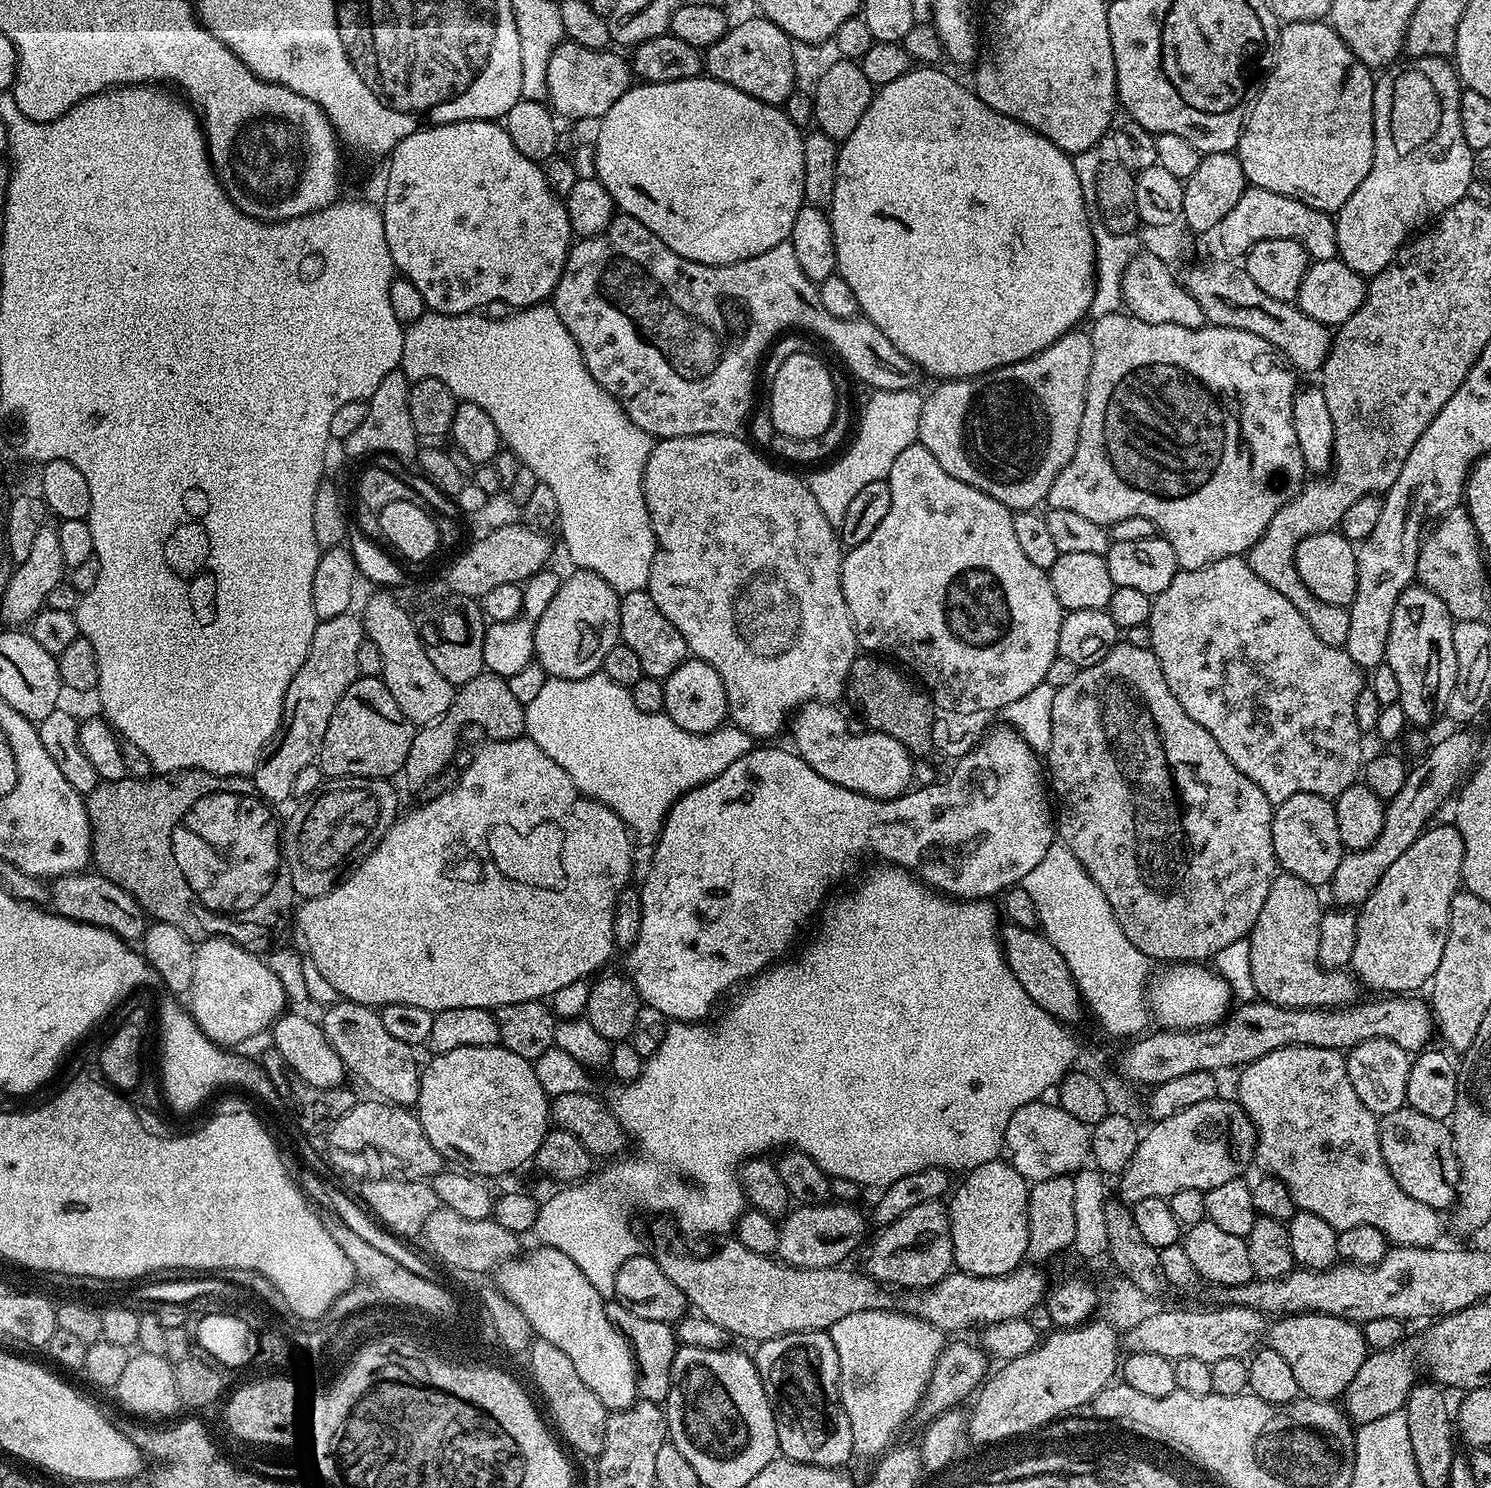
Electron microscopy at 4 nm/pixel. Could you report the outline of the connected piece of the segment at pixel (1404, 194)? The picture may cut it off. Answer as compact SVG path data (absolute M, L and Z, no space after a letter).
M1442 56L1412 58L1407 62L1409 64L1405 68L1389 67L1383 73L1385 76L1375 81L1372 99L1374 158L1370 174L1362 178L1358 190L1346 198L1334 216L1339 259L1350 266L1350 270L1365 278L1377 276L1413 233L1435 221L1459 200L1465 199L1469 195L1468 187L1472 180L1474 184L1474 150L1462 134L1462 85L1455 67Z

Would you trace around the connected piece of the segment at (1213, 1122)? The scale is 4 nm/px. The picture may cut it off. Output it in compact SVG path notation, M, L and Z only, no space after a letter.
M1235 1099L1207 1100L1195 1106L1186 1106L1165 1120L1155 1121L1149 1132L1145 1131L1138 1142L1138 1150L1134 1150L1134 1158L1130 1158L1130 1166L1119 1173L1119 1199L1131 1206L1142 1202L1144 1198L1165 1198L1178 1194L1178 1190L1198 1190L1208 1192L1214 1186L1222 1186L1231 1180L1239 1180L1245 1175L1248 1167L1253 1167L1256 1155L1256 1127L1244 1112L1244 1107Z

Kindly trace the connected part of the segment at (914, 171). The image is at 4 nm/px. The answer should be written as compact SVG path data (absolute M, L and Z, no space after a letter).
M916 66L906 74L894 78L894 82L879 85L878 91L873 95L870 106L866 110L866 114L862 114L862 119L858 121L858 126L854 126L850 138L846 138L839 145L838 178L834 178L830 219L834 230L834 246L836 247L836 271L842 278L846 278L846 283L850 285L850 290L854 290L854 298L858 298L860 312L874 326L878 326L878 330L882 330L882 334L886 334L886 338L890 338L890 342L894 342L897 350L906 358L910 358L910 362L914 362L921 373L928 375L929 372L930 375L940 376L936 378L943 378L944 380L962 380L969 376L981 376L983 372L993 372L994 369L1002 366L1017 364L1042 350L1046 350L1046 346L1058 342L1058 338L1062 338L1067 332L1073 331L1079 325L1076 323L1084 315L1087 317L1091 313L1094 290L1096 289L1096 237L1094 235L1094 224L1088 221L1090 204L1082 194L1078 174L1074 174L1072 156L1067 152L1063 152L1058 146L1054 146L1054 142L1050 142L1050 138L1038 134L1030 126L1026 126L1014 118L1006 118L1006 114L998 114L998 110L990 110L990 106L986 106L986 102L979 100L971 87L963 88L954 77L947 76L946 73L939 72L940 70L936 66Z

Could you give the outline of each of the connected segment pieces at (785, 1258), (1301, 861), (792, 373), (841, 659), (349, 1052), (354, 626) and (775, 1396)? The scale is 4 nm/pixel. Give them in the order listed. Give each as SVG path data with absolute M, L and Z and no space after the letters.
M839 1202L801 1204L793 1207L779 1221L780 1233L775 1255L783 1264L789 1264L795 1268L834 1268L843 1265L847 1261L844 1259L859 1246L860 1239L864 1236L864 1216L858 1209L856 1204L841 1204Z
M1294 794L1294 798L1286 798L1286 802L1275 805L1272 845L1277 865L1283 871L1313 886L1327 885L1334 878L1334 870L1338 870L1346 851L1338 834L1335 803L1318 794Z
M792 352L776 368L772 389L766 401L770 424L779 435L790 438L818 438L836 413L836 380L832 372L816 356L808 352Z
M694 434L679 436L669 440L657 439L652 446L652 453L646 462L644 471L644 497L646 510L656 539L656 553L650 566L650 578L646 591L654 598L654 606L678 626L678 634L686 638L689 653L695 659L706 662L718 670L722 686L726 686L726 702L731 723L746 730L753 738L776 736L780 727L789 723L790 717L802 704L813 702L836 702L841 699L848 682L848 671L858 655L856 631L842 594L840 581L840 562L842 545L838 539L837 529L826 522L814 494L810 494L807 483L799 480L787 467L775 468L768 460L763 460L757 449L747 439L739 440L736 434Z
M341 999L327 1009L322 1019L324 1037L338 1050L345 1069L352 1072L368 1088L373 1088L379 1099L389 1104L415 1105L420 1093L421 1065L416 1065L413 1045L398 1042L382 1026L382 1018L375 1007Z
M351 611L317 623L306 662L302 662L298 674L294 674L290 682L290 690L286 690L278 730L268 741L256 769L250 774L256 795L269 805L291 801L297 774L305 766L317 763L326 738L326 726L330 726L330 714L334 714L338 698L342 698L342 694L346 694L349 686L356 681L358 646L362 646L365 638L361 617Z
M827 1331L795 1332L761 1340L755 1348L756 1369L768 1400L772 1403L772 1413L776 1415L780 1452L789 1460L823 1468L839 1468L847 1465L847 1460L853 1459L854 1449L850 1434L850 1418L846 1418L846 1412L840 1401L838 1354L834 1350L831 1335Z

